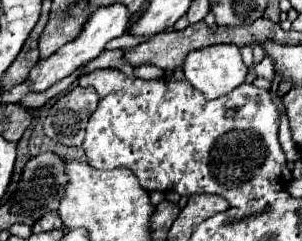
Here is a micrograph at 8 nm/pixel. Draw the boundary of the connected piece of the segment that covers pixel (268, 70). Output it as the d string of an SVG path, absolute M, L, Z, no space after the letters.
M266 56L260 63L253 64L249 71L253 72L257 77L267 78L273 81L275 77L273 59Z

